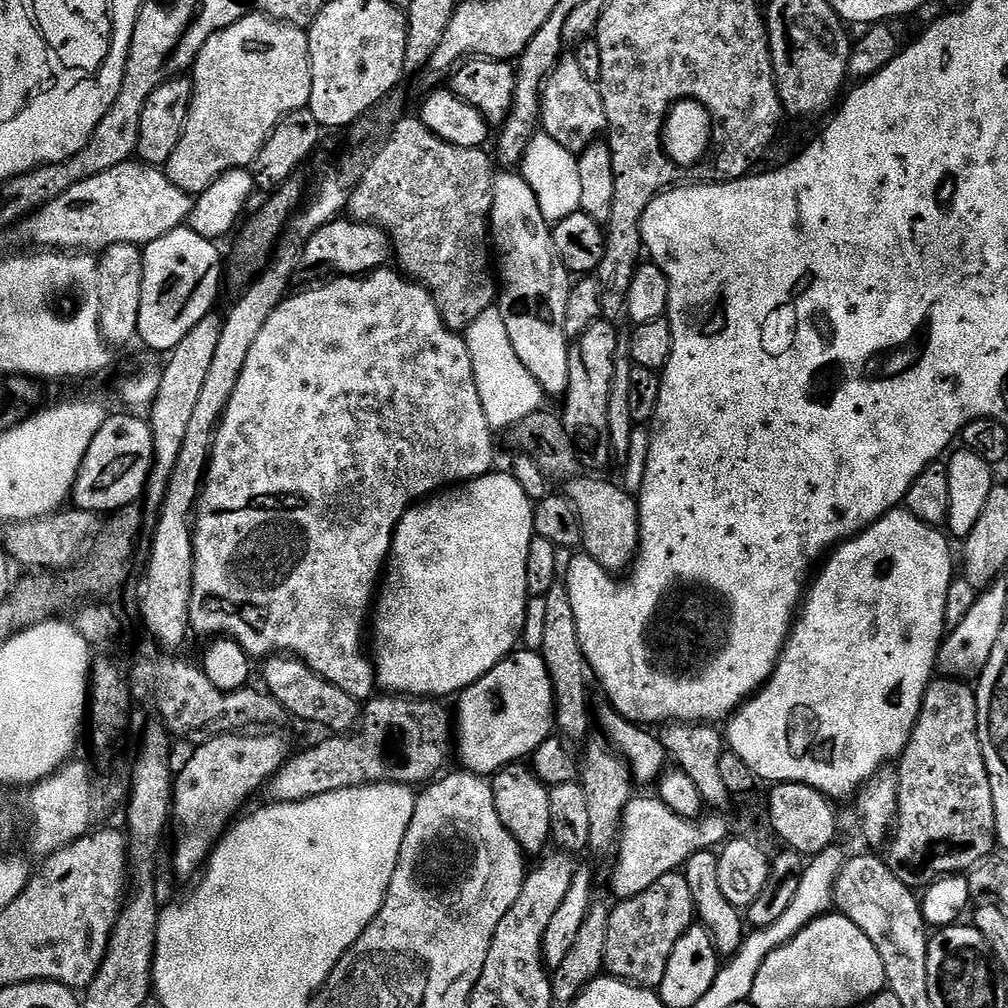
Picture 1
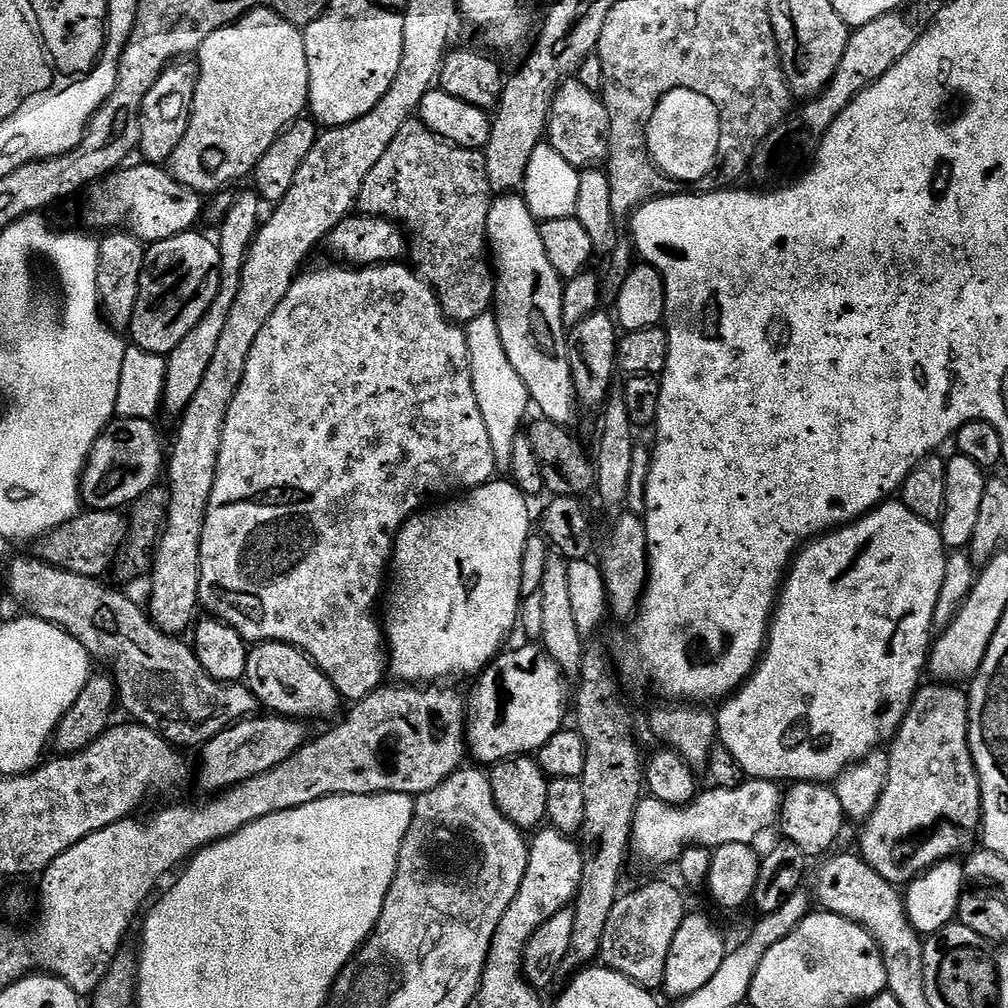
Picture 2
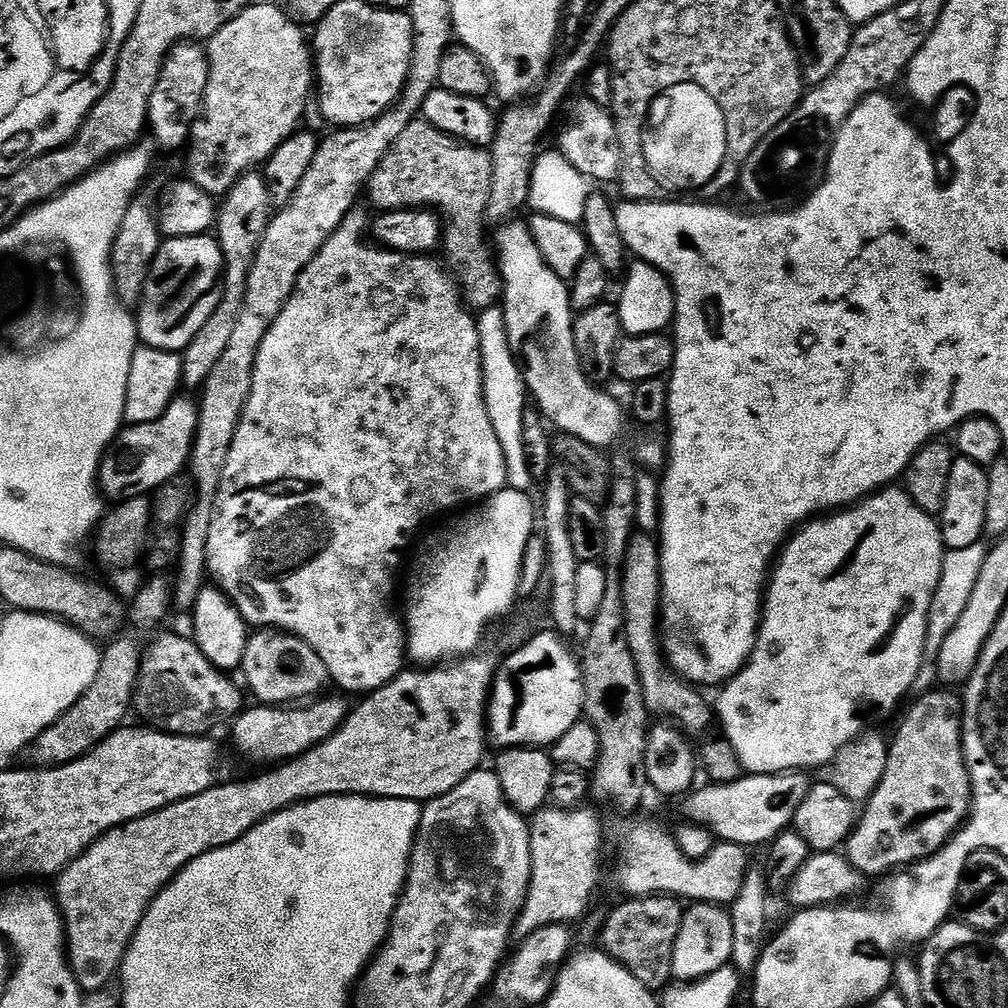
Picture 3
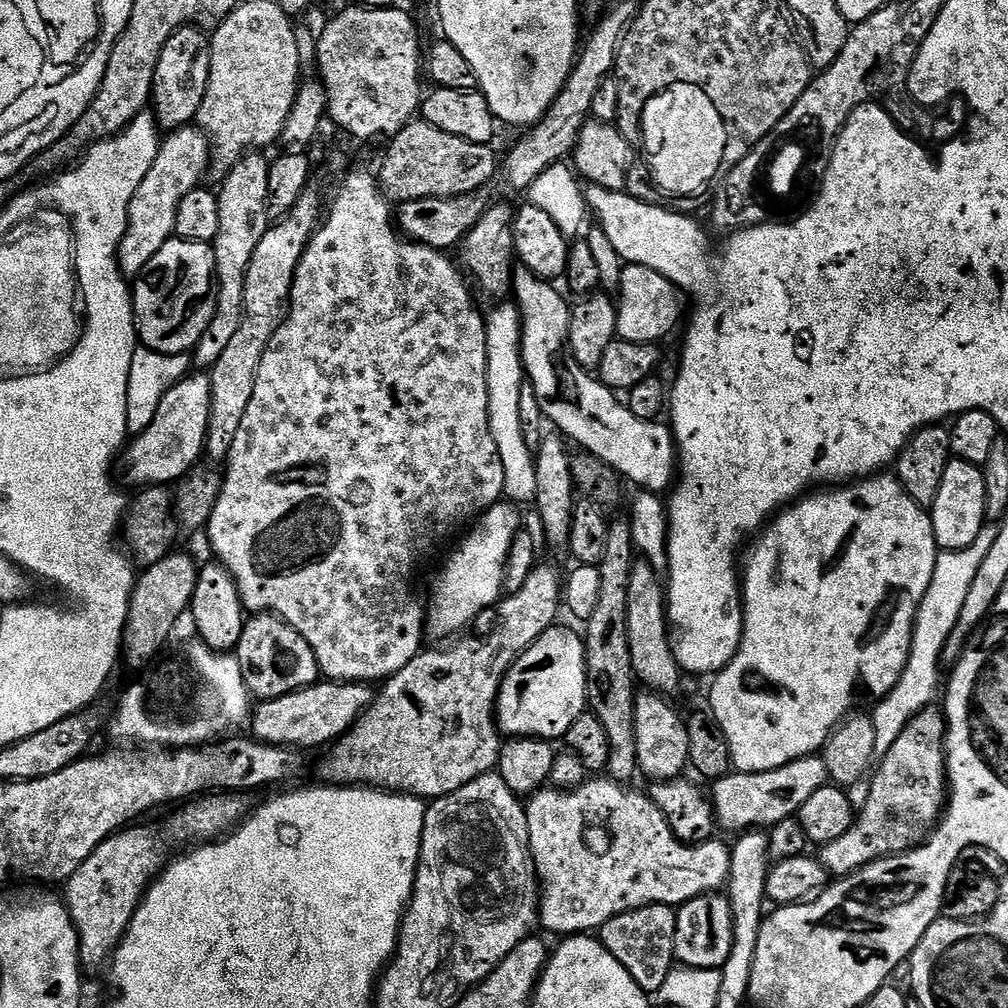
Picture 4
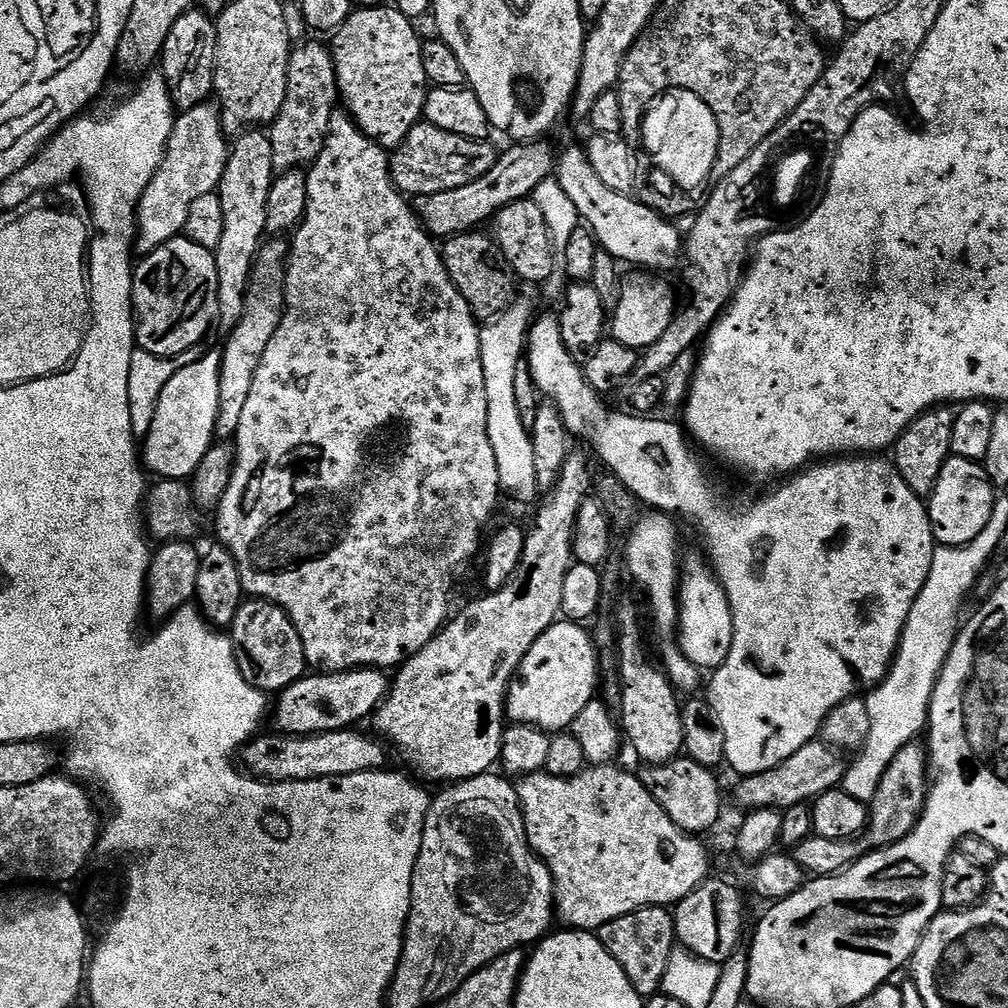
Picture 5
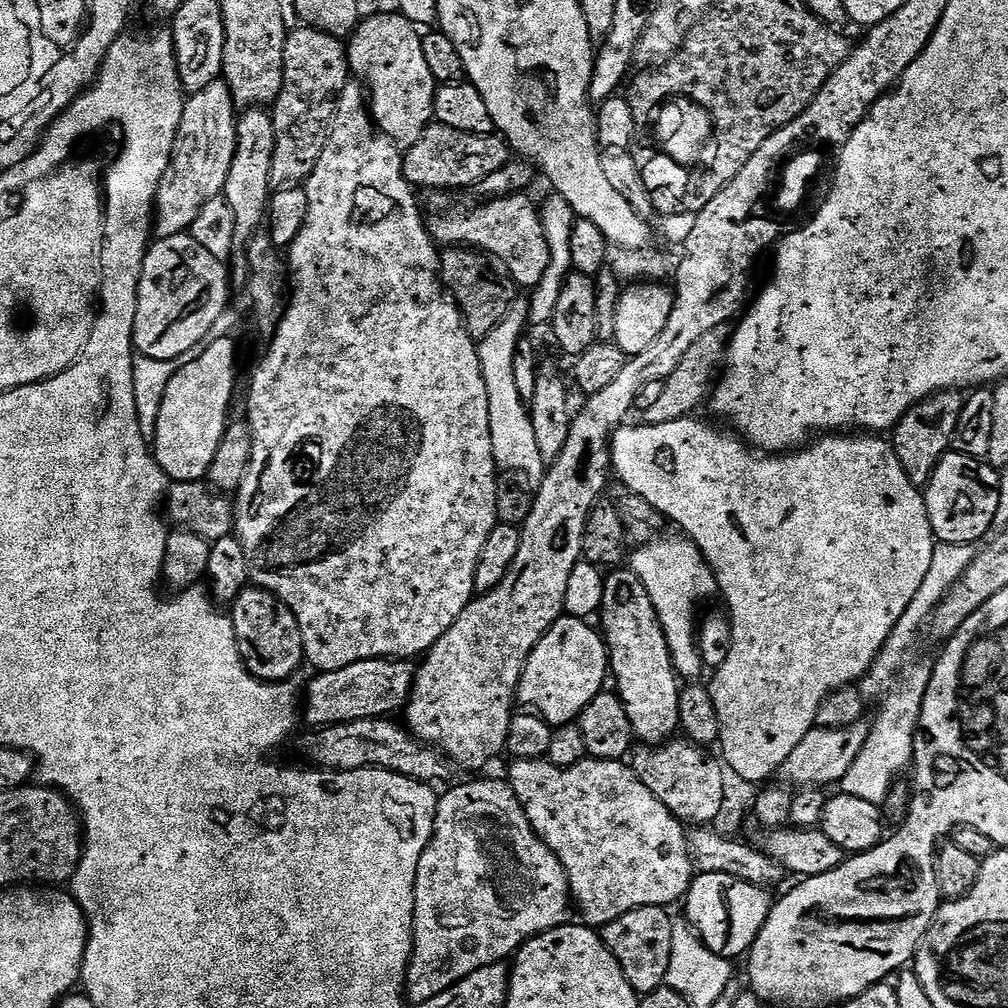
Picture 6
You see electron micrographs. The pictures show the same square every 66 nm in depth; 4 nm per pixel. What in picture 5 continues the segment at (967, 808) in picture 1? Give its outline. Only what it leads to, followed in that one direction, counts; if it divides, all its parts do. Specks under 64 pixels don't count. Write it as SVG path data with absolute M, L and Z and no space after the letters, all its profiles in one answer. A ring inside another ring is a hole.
M913 742L906 745L894 756L894 762L886 766L882 782L870 801L868 826L855 840L827 840L813 835L791 849L790 854L802 866L809 877L837 876L844 869L855 864L861 856L878 848L888 848L906 838L920 821L924 800L928 797L929 777L926 775L926 748L923 743Z

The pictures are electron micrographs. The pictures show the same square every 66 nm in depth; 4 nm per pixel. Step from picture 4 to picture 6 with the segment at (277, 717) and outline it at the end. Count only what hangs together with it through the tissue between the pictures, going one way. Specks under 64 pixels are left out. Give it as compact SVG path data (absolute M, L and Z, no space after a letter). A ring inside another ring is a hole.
M363 660L342 670L313 675L308 693L302 696L302 716L317 729L362 718L388 718L407 705L412 684L416 681L416 668L408 660Z

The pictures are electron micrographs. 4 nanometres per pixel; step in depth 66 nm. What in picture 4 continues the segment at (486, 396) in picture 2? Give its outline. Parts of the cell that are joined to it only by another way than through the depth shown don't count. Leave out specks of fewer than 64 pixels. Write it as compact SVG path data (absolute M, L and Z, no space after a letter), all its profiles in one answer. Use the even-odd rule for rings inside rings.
M500 302L495 305L492 313L487 313L486 350L488 351L488 421L494 434L494 442L498 446L498 458L502 458L504 471L504 496L517 506L531 505L536 499L538 478L536 477L536 461L534 452L527 448L523 441L521 419L518 418L519 398L521 389L526 381L524 363L520 357L520 311L512 302Z

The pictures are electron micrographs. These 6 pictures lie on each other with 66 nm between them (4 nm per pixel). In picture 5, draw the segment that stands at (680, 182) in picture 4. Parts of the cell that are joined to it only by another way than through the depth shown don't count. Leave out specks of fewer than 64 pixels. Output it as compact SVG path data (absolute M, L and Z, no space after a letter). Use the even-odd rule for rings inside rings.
M675 88L661 96L645 113L640 131L640 138L647 152L652 156L654 162L652 164L666 173L674 182L675 187L684 192L696 190L709 181L719 150L719 136L717 118L708 104L698 98L694 92L685 88Z

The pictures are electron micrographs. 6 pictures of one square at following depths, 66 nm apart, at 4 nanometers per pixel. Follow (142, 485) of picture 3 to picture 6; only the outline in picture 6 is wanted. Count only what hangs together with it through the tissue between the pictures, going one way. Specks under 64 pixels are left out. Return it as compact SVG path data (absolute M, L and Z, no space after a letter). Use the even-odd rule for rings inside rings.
M227 338L214 342L202 358L195 359L188 366L177 370L166 386L161 409L158 410L156 435L150 441L150 447L158 466L169 481L204 480L218 454L222 434L230 423L228 407L232 404L232 390L236 382L236 344L233 340Z

